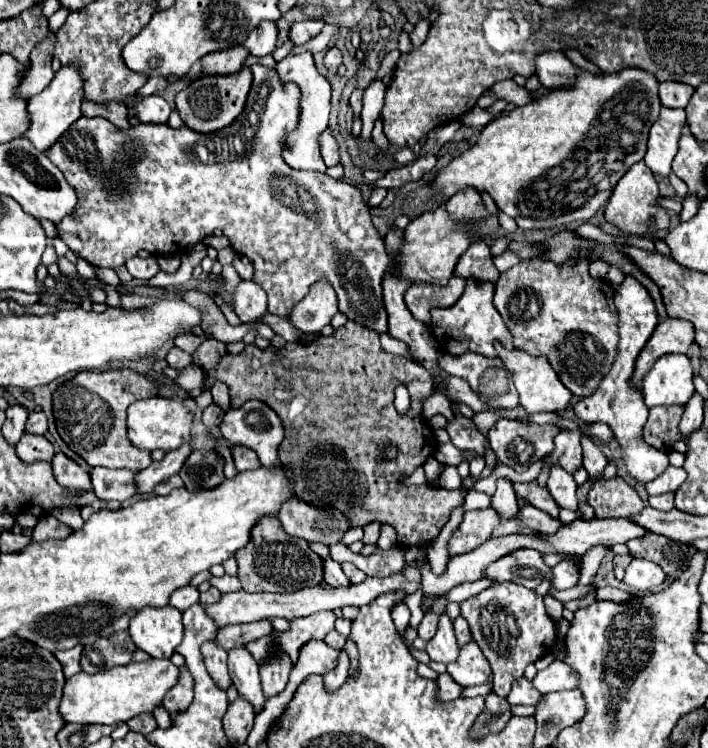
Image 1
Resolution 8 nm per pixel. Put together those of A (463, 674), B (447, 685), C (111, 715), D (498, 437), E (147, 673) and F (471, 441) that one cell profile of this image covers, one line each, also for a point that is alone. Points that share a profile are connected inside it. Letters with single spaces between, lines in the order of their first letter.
A
B
C E
D
F

